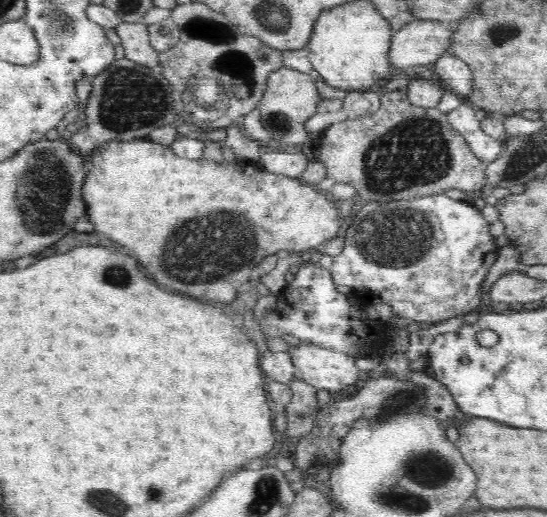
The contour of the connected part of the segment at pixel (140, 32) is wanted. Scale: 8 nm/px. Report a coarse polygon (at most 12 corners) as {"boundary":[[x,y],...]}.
{"boundary":[[123,21],[114,30],[125,58],[154,69],[159,52],[148,26]]}

